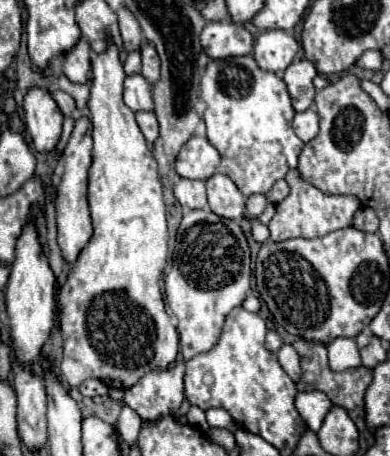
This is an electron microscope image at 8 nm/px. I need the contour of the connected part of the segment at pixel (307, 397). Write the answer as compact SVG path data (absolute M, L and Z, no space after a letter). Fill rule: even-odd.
M299 391L297 397L295 397L295 409L299 411L299 415L303 417L303 421L313 429L313 431L319 431L325 415L329 413L331 409L331 401L321 391Z

